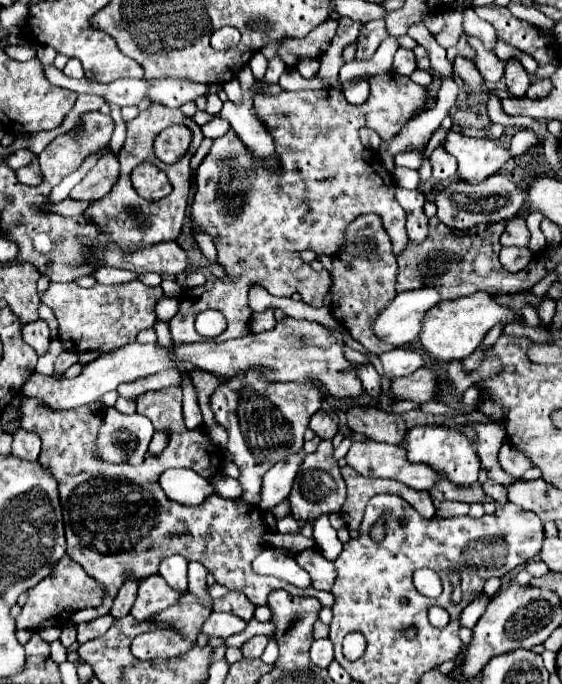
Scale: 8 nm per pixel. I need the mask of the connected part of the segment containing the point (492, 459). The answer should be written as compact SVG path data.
M476 424L474 432L476 432L476 450L488 478L502 484L504 488L510 488L516 482L516 478L506 474L498 462L498 450L506 438L504 426L502 424Z

